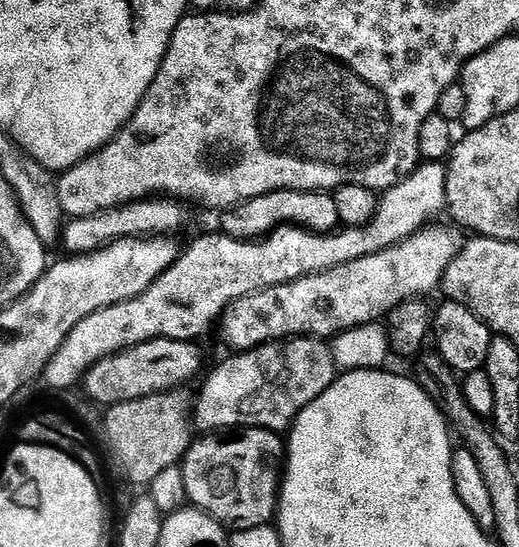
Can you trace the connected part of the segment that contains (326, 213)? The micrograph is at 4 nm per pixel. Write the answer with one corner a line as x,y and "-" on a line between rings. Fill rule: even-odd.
279,190
250,200
232,209
226,216
229,217
226,218
224,227
228,235
240,240
264,238
276,228
282,228
284,224
295,224
313,232
331,232
342,223
339,218
339,206
335,206
335,198
329,192

